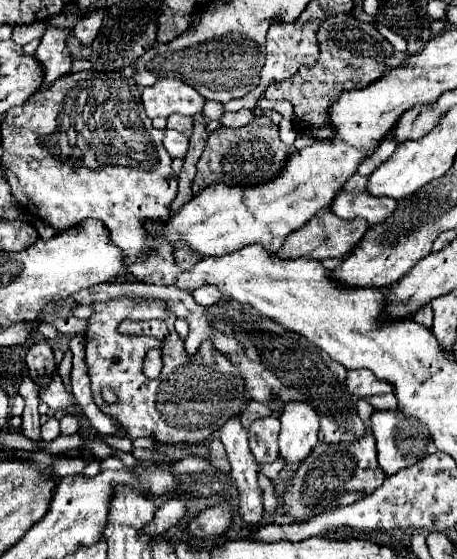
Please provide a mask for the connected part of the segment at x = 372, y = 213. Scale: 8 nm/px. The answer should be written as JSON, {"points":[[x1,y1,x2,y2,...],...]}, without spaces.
{"points":[[342,189,340,195,336,195,332,203,332,213,336,213,342,219,354,219,364,217,370,225,382,223,392,211,396,209,396,201,392,197,374,197,366,191,346,191]]}

